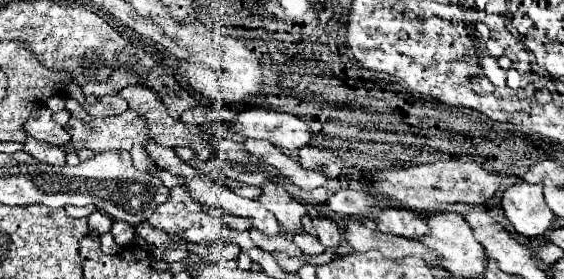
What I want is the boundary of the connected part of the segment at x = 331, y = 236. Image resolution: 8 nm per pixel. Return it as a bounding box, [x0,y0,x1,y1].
[313,215,343,247]

